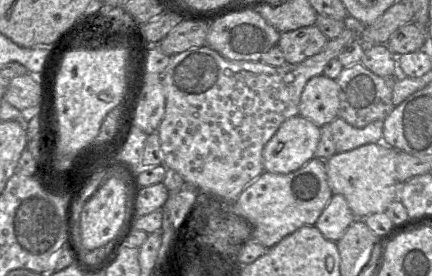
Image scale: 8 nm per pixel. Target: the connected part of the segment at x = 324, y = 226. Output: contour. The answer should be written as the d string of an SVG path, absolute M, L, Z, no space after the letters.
M333 194L315 226L325 238L337 242L354 221L355 216L345 197L341 194Z

